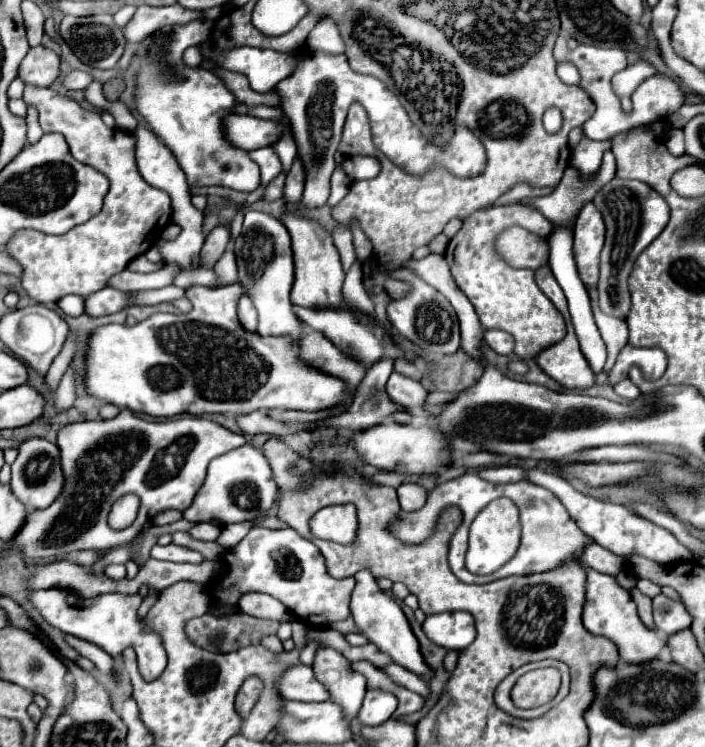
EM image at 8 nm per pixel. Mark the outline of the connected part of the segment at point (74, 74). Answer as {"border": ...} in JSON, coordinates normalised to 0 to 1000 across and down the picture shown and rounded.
{"border":[[[96,95],[85,100],[85,108],[94,119],[122,119],[125,111],[130,108],[130,103],[119,95]]]}

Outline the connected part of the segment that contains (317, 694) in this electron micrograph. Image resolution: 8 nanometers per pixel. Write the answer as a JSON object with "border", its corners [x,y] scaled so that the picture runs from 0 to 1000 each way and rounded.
{"border":[[[414,890],[391,909],[391,925],[403,936],[420,938],[465,938],[465,925],[443,904],[443,893]]]}

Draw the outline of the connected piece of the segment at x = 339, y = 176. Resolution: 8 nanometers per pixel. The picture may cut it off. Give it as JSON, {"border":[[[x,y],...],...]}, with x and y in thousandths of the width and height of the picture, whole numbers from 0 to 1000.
{"border":[[[484,218],[477,221],[477,225],[470,236],[468,242],[468,264],[464,273],[468,277],[477,276],[477,272],[489,264],[495,256],[498,242],[488,232]]]}

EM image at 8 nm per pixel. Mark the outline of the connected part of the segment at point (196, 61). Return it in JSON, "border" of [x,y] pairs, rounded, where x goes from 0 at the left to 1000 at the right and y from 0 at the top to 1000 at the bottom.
{"border":[[[284,60],[267,63],[267,66],[261,68],[261,82],[267,82],[272,90],[275,90],[275,87],[284,87],[284,82],[287,82],[287,68],[284,68],[284,66],[287,66]]]}

